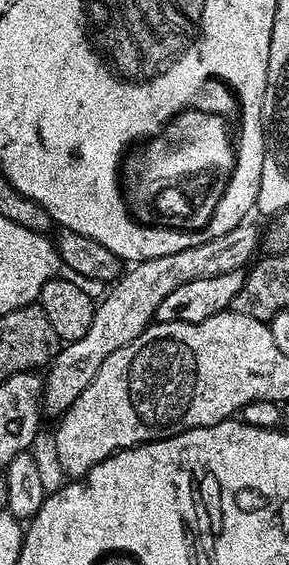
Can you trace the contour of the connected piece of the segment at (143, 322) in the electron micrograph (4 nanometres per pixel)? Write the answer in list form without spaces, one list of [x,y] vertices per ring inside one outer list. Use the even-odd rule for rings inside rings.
[[[247,222],[200,246],[188,246],[188,250],[180,250],[177,254],[164,254],[164,258],[139,260],[127,267],[113,287],[97,301],[94,321],[92,326],[88,326],[88,334],[59,347],[58,355],[45,369],[43,413],[47,417],[62,417],[72,402],[84,394],[88,382],[96,378],[96,370],[100,370],[104,358],[108,358],[108,354],[116,354],[120,346],[128,346],[132,338],[139,336],[154,320],[156,306],[160,306],[160,302],[164,302],[164,297],[172,294],[176,286],[184,286],[184,282],[196,282],[196,278],[216,278],[216,274],[228,274],[237,268],[245,269],[255,259],[254,251],[259,251],[259,248],[260,228],[253,222]]]

